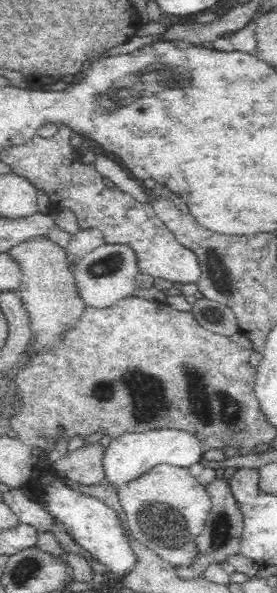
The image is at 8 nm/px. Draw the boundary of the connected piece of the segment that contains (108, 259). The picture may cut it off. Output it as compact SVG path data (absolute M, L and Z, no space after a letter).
M126 244L100 245L87 253L70 269L74 276L74 286L84 305L96 308L108 308L118 300L132 296L135 289L134 279L140 272L136 267L136 256Z

